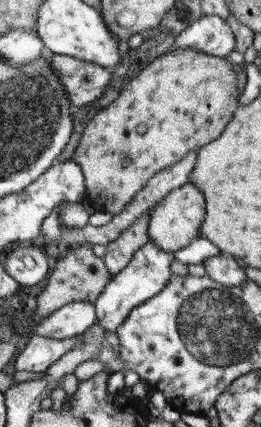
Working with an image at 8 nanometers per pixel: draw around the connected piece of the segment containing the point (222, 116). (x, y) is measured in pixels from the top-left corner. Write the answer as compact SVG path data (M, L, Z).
M169 50L167 54L149 62L141 74L137 74L137 78L127 80L129 84L125 84L119 98L93 116L93 120L85 126L77 150L71 154L83 172L85 200L89 200L97 212L109 212L113 216L121 214L121 210L157 172L173 166L191 150L199 146L203 148L205 144L217 140L231 122L233 112L239 108L239 102L235 100L235 72L237 68L227 64L223 58L207 56L195 50Z

